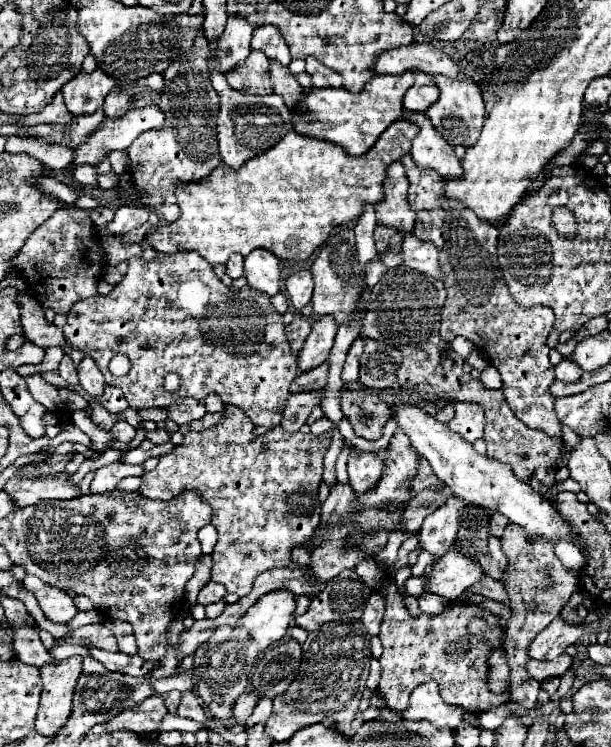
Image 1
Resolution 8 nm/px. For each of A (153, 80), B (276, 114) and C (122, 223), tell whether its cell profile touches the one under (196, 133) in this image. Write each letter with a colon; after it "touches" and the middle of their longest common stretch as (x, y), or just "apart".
A: touches (164, 82)
B: touches (218, 98)
C: touches (144, 204)

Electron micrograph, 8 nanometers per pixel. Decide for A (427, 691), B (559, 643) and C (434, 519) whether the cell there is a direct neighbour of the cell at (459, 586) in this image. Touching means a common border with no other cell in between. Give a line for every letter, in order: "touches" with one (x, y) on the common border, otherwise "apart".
A: apart
B: apart
C: touches (446, 553)

